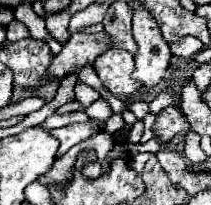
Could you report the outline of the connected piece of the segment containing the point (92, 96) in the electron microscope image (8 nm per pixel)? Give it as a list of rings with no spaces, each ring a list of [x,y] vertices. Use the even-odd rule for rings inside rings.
[[[84,83],[76,84],[74,93],[75,99],[80,102],[83,107],[90,106],[100,98],[100,94],[97,91]]]

